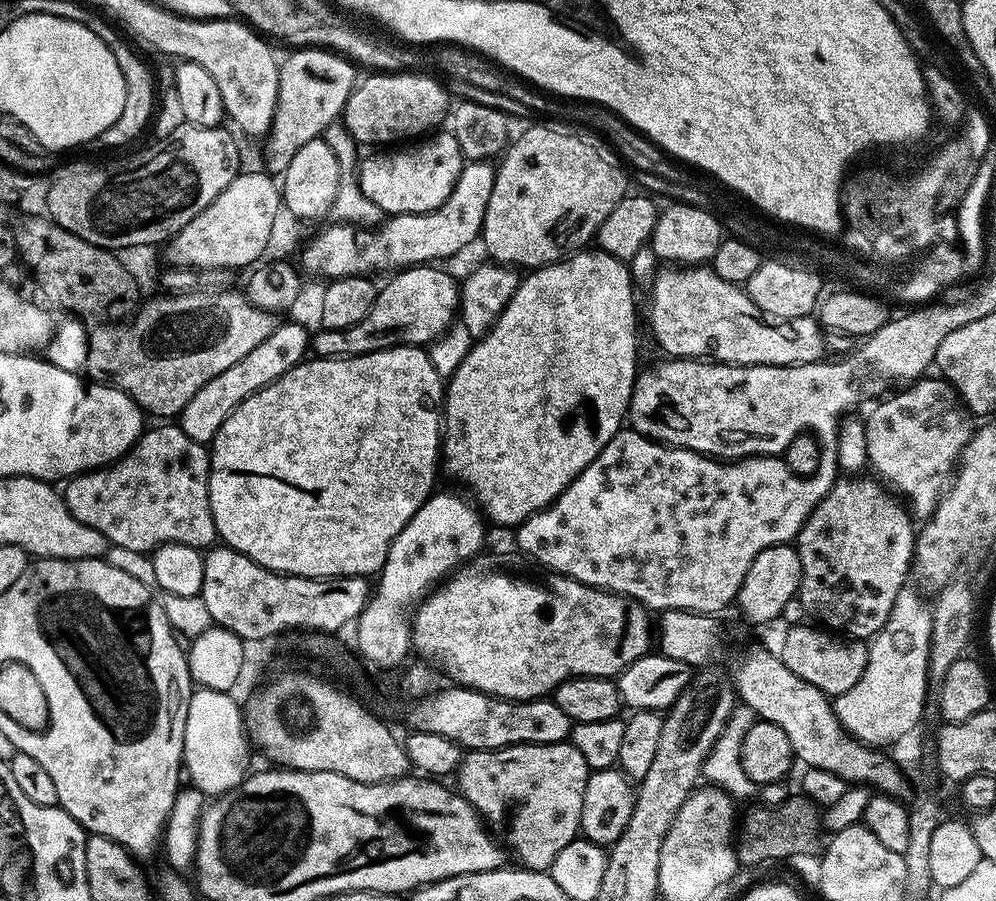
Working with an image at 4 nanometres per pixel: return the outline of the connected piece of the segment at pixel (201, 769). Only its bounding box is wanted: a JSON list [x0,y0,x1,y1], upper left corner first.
[184,687,250,798]

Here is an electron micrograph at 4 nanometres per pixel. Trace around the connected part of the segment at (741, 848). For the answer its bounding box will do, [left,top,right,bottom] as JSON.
[734,794,821,866]

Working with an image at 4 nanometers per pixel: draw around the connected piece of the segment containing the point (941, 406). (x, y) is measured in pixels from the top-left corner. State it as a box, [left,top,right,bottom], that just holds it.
[865,378,974,522]

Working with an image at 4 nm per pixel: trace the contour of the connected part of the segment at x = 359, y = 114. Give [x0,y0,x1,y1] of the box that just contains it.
[342,70,449,146]

